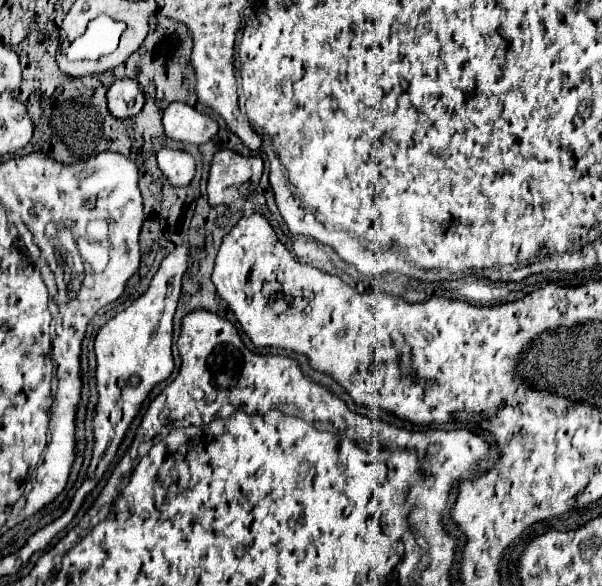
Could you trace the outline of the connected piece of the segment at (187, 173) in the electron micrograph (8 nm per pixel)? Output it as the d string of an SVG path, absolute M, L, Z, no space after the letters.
M161 148L157 154L157 162L163 176L167 176L167 180L173 186L179 186L179 188L189 186L195 174L195 158L187 150Z

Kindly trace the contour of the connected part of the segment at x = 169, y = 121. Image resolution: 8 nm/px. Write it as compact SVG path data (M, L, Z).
M173 102L163 110L165 134L183 144L201 146L217 134L217 122L187 102Z

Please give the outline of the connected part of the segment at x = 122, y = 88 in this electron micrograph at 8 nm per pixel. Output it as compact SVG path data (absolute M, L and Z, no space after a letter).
M133 78L115 80L107 90L107 104L115 118L129 118L139 114L145 104L145 94Z

